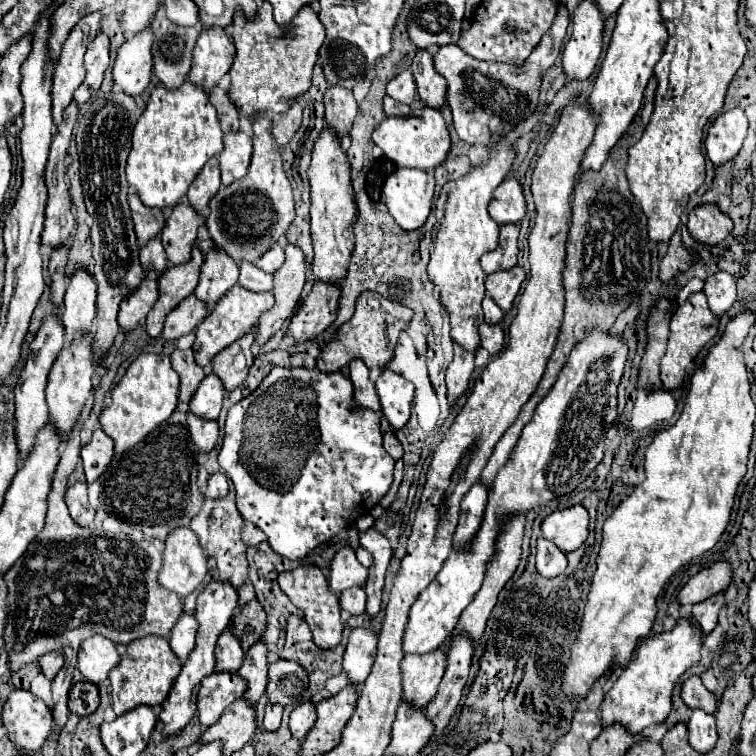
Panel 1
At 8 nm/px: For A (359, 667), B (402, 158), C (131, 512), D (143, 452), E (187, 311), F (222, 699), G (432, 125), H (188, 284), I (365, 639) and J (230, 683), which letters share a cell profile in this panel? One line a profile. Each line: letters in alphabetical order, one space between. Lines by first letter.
A I
B G
C D
E
F J
H

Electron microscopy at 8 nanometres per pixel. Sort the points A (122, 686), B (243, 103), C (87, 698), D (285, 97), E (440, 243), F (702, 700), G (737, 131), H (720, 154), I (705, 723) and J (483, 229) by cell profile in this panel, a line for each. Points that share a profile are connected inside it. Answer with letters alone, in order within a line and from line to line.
A
B D
C
E J
F
G H
I

